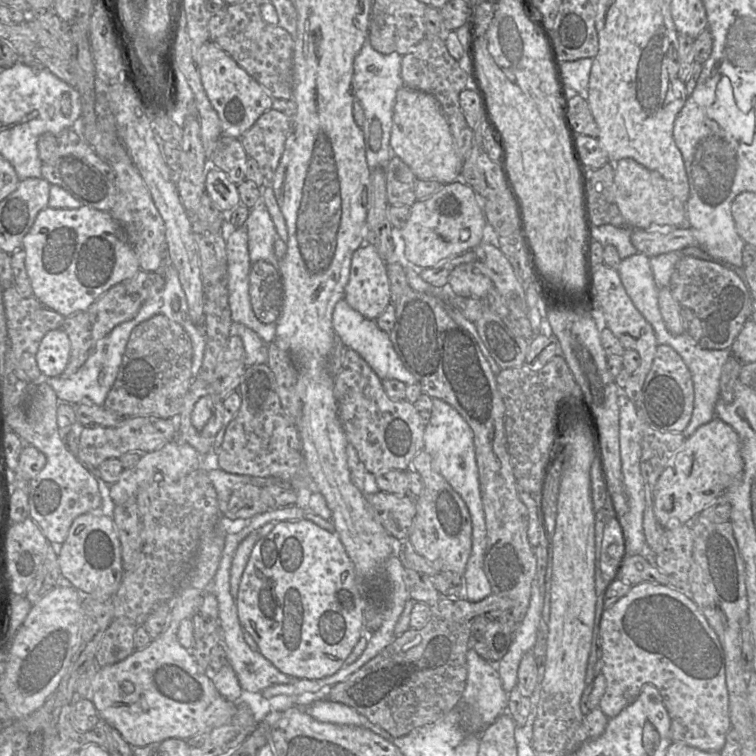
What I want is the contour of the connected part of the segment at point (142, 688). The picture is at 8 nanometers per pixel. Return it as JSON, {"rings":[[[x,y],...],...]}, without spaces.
{"rings":[[[169,618],[168,627],[157,639],[152,640],[152,642],[146,648],[142,650],[135,650],[126,659],[116,664],[101,667],[92,679],[90,685],[90,694],[88,694],[87,699],[91,700],[91,702],[94,704],[100,718],[112,727],[114,727],[121,734],[123,739],[133,748],[143,747],[151,744],[159,744],[162,741],[170,738],[179,738],[187,741],[189,738],[204,733],[209,729],[220,727],[229,723],[231,718],[236,713],[236,704],[234,702],[226,700],[219,694],[212,680],[207,677],[204,670],[198,667],[190,651],[182,647],[179,643],[177,638],[177,632],[180,622],[182,620],[184,619],[171,621],[171,619]]]}

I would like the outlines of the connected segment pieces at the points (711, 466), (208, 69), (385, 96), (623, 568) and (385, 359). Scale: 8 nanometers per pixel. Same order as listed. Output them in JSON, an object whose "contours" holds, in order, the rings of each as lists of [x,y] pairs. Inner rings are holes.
{"contours":[[[[714,417],[685,439],[682,447],[659,476],[653,492],[653,508],[657,521],[663,527],[690,524],[707,505],[723,496],[725,491],[740,478],[743,467],[739,435],[730,425]]],[[[212,41],[204,42],[194,59],[207,97],[219,116],[222,136],[240,139],[264,112],[272,108],[274,97]]],[[[366,40],[354,59],[352,89],[364,110],[365,122],[361,127],[364,131],[365,143],[369,143],[372,149],[389,148],[390,135],[393,122],[393,109],[398,90],[404,86],[401,77],[401,58],[399,53],[382,54],[377,52]]],[[[640,555],[625,556],[618,569],[616,579],[630,585],[644,582],[665,585],[691,598],[689,584],[664,574],[655,564],[651,564]]],[[[344,299],[339,300],[332,313],[332,328],[338,341],[345,347],[356,351],[372,368],[381,380],[397,379],[405,385],[416,384],[417,379],[404,366],[388,333],[381,330],[373,320],[369,320],[351,308]]]]}

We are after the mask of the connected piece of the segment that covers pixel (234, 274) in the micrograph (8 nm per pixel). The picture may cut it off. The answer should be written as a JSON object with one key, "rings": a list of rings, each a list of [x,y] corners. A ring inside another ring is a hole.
{"rings":[[[245,226],[236,228],[226,239],[227,287],[229,307],[234,322],[253,330],[265,343],[273,342],[274,323],[262,323],[255,316],[249,297],[248,235]]]}

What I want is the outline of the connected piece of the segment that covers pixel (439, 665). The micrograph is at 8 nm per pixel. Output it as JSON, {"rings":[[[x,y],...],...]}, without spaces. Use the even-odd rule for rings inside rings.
{"rings":[[[495,593],[478,602],[463,597],[441,597],[432,607],[429,622],[419,630],[408,629],[395,638],[374,658],[351,674],[345,681],[333,685],[327,700],[345,704],[378,725],[392,737],[409,734],[413,729],[439,721],[462,699],[467,681],[467,651],[472,637],[471,625],[478,618],[498,619],[513,607],[513,602]]]}

